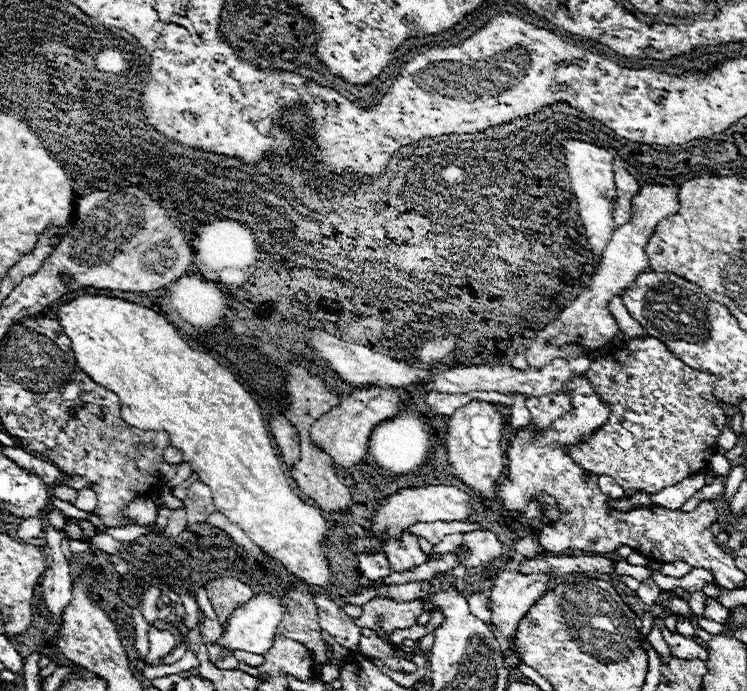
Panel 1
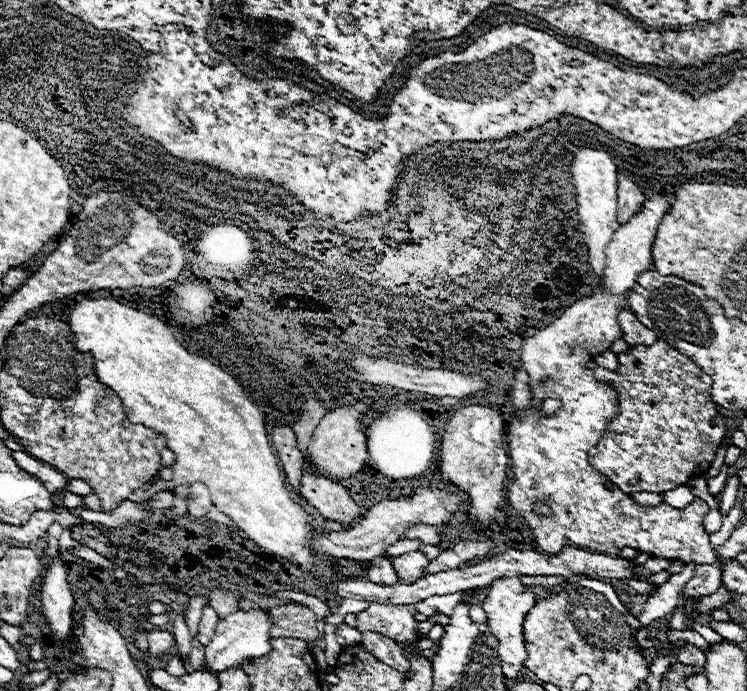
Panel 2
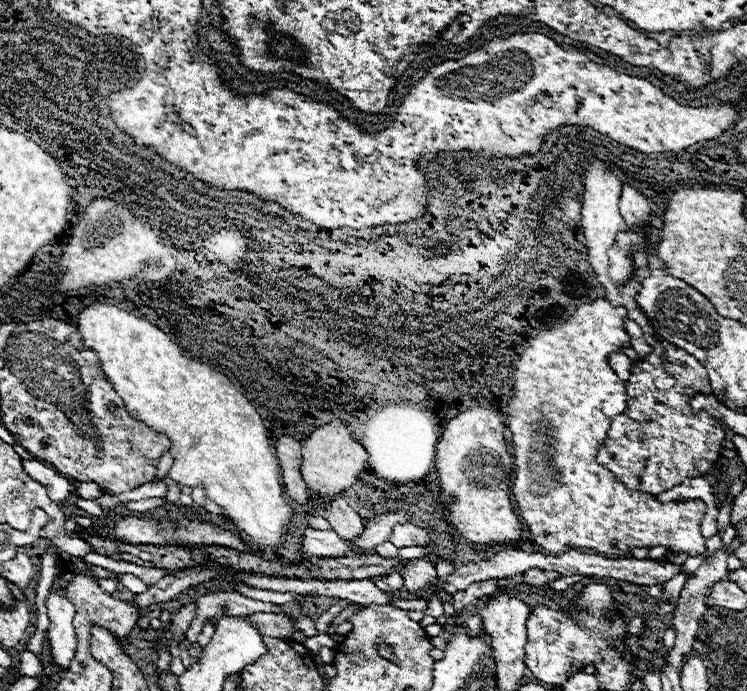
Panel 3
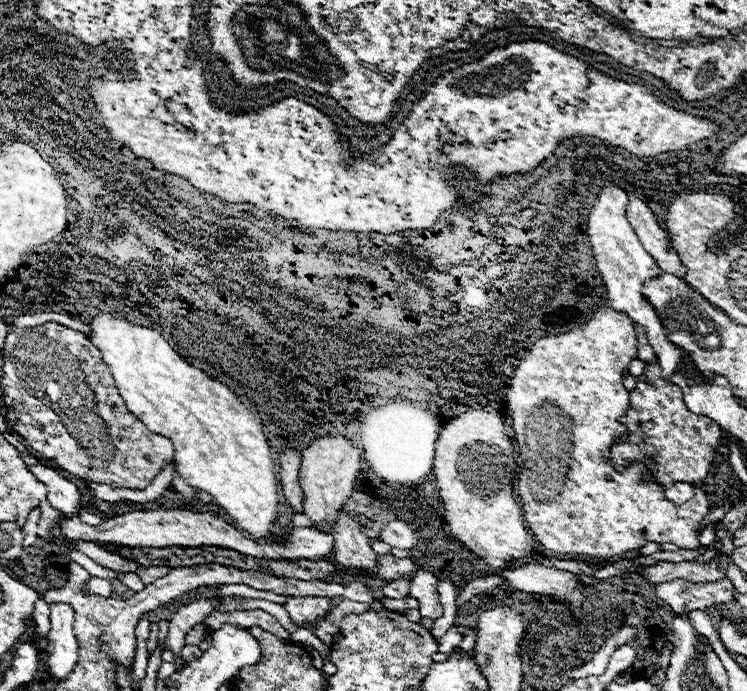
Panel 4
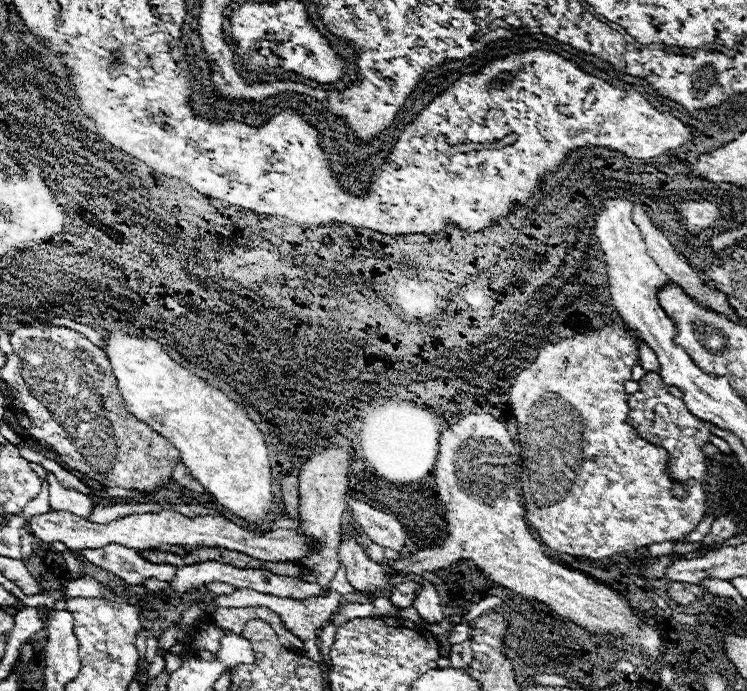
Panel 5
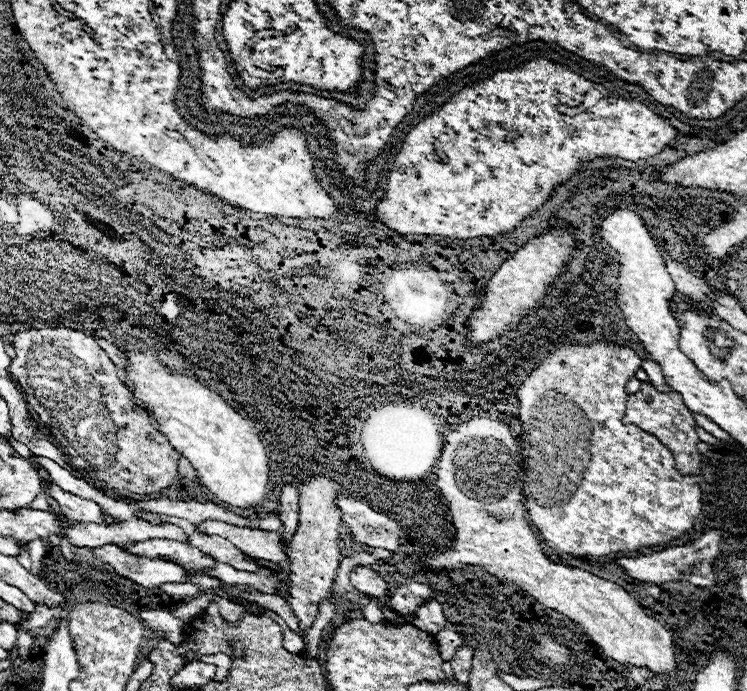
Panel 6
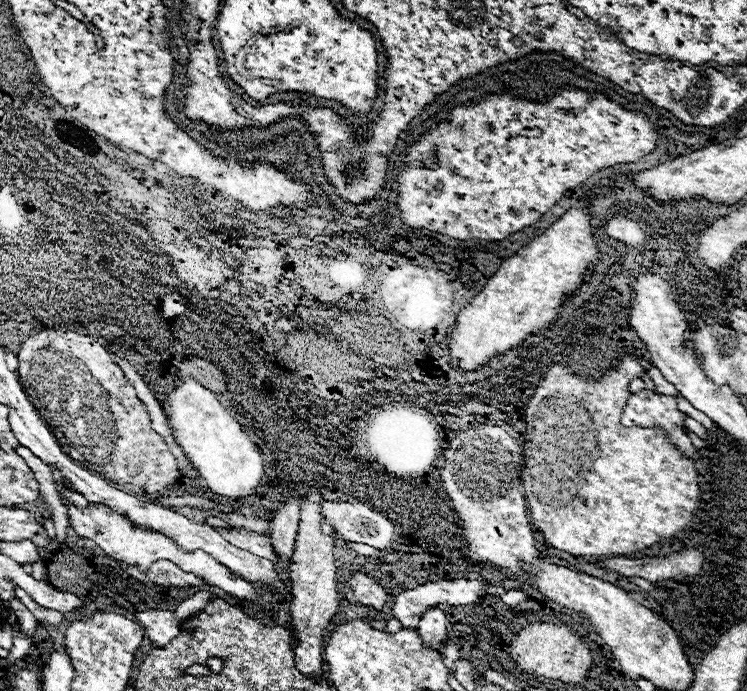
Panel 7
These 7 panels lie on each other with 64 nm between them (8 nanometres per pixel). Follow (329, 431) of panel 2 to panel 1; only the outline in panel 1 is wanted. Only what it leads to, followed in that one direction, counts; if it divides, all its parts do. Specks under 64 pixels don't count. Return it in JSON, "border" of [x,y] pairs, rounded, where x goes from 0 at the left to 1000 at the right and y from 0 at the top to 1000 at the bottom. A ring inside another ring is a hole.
{"border":[[[495,556],[490,562],[479,562],[469,573],[463,573],[452,588],[447,588],[447,593],[434,599],[415,619],[415,634],[420,634],[420,643],[426,643],[436,651],[436,657],[444,663],[447,674],[469,677],[490,660],[495,622],[506,611],[527,605],[535,593],[535,585],[544,576],[544,570],[552,567],[557,559],[560,556],[552,556],[546,562],[514,562],[514,559],[506,559],[506,556]]]}

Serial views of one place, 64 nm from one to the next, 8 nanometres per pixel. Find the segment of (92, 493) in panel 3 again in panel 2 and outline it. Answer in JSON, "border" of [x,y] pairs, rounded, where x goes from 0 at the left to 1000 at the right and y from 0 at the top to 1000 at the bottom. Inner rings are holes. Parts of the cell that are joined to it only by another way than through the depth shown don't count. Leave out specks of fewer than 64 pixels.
{"border":[[[107,692],[91,695],[91,709],[99,712],[99,715],[104,715],[104,718],[115,718],[115,715],[123,712],[123,706],[118,703],[118,698],[115,695],[107,695]]]}

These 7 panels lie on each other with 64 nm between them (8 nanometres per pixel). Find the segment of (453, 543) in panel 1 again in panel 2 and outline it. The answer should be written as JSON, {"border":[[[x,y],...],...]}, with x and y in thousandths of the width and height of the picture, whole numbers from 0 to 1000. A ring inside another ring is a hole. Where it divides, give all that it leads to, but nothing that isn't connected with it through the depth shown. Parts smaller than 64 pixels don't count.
{"border":[[[590,784],[584,790],[580,789],[565,789],[560,793],[562,799],[570,802],[570,806],[574,810],[580,810],[584,808],[590,799],[601,793],[602,786],[601,784]]]}

